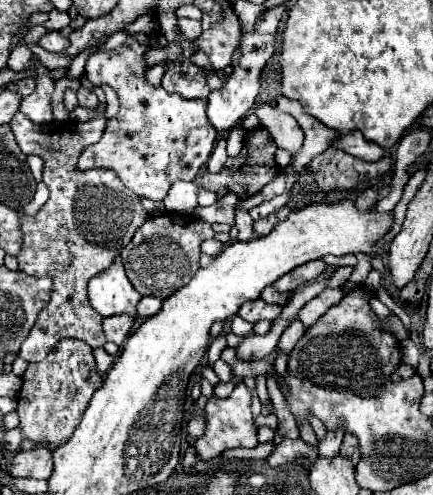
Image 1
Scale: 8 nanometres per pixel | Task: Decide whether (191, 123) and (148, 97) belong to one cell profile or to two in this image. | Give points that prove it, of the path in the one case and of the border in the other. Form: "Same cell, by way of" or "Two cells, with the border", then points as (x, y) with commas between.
Same cell, by way of (172, 108)

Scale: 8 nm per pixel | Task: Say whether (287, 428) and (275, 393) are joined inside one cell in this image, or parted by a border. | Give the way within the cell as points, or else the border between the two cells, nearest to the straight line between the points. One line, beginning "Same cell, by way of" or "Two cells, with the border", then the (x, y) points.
Same cell, by way of (282, 411)

